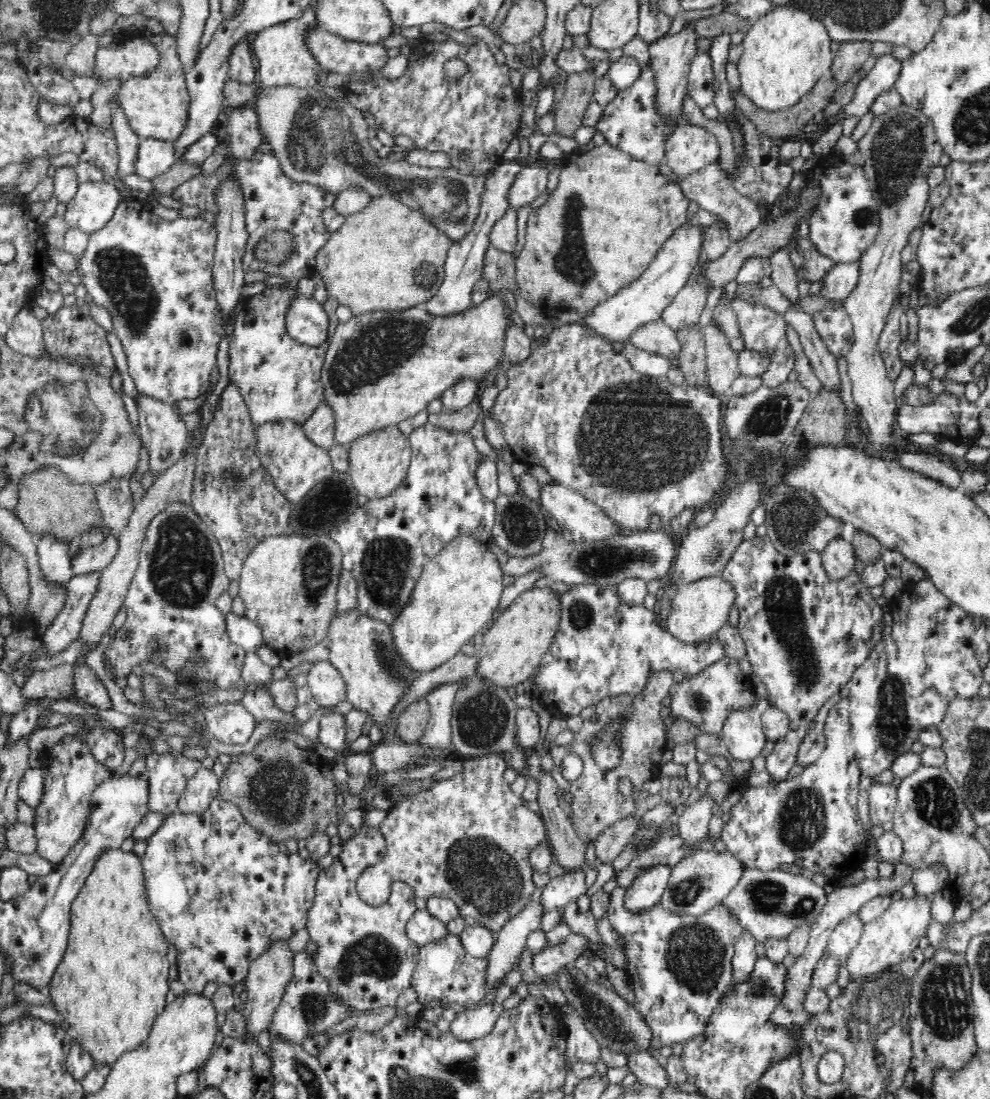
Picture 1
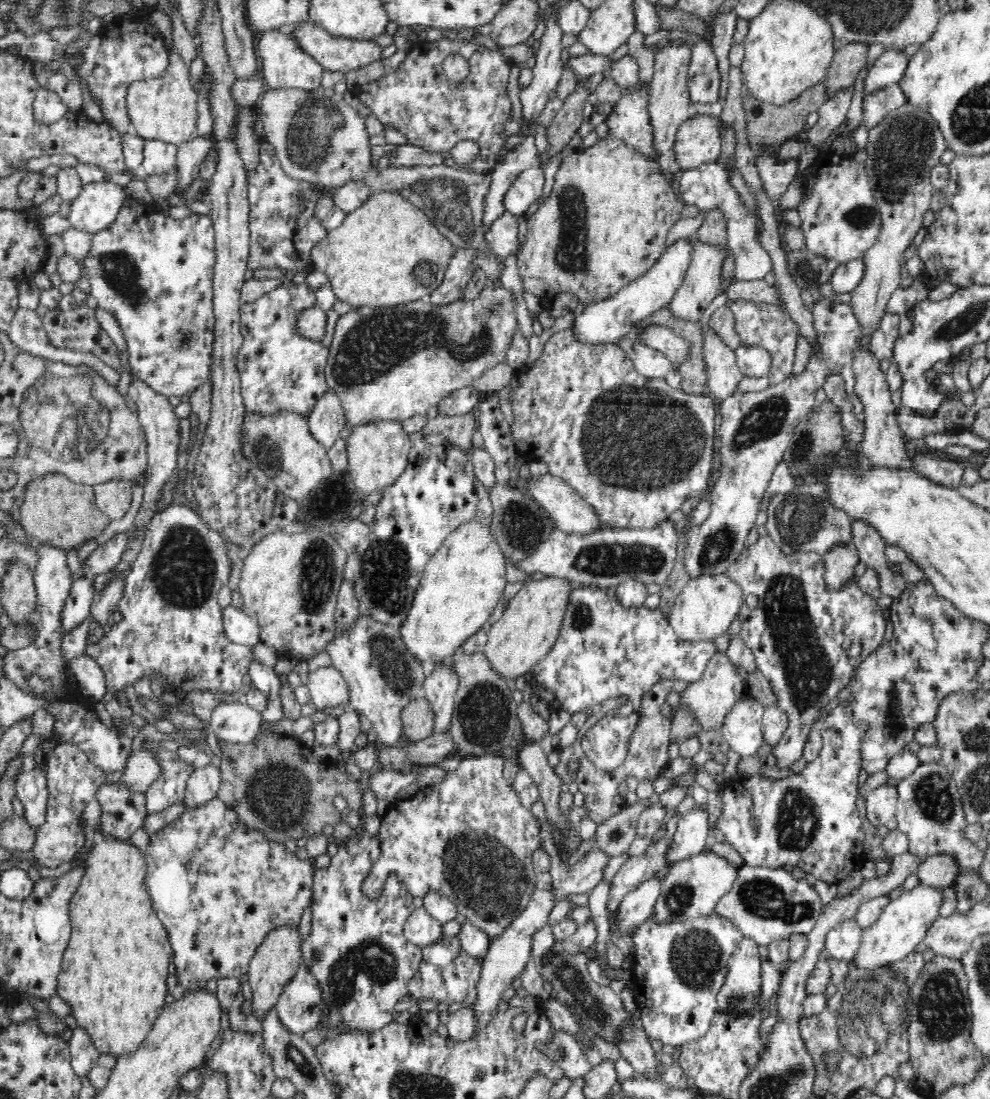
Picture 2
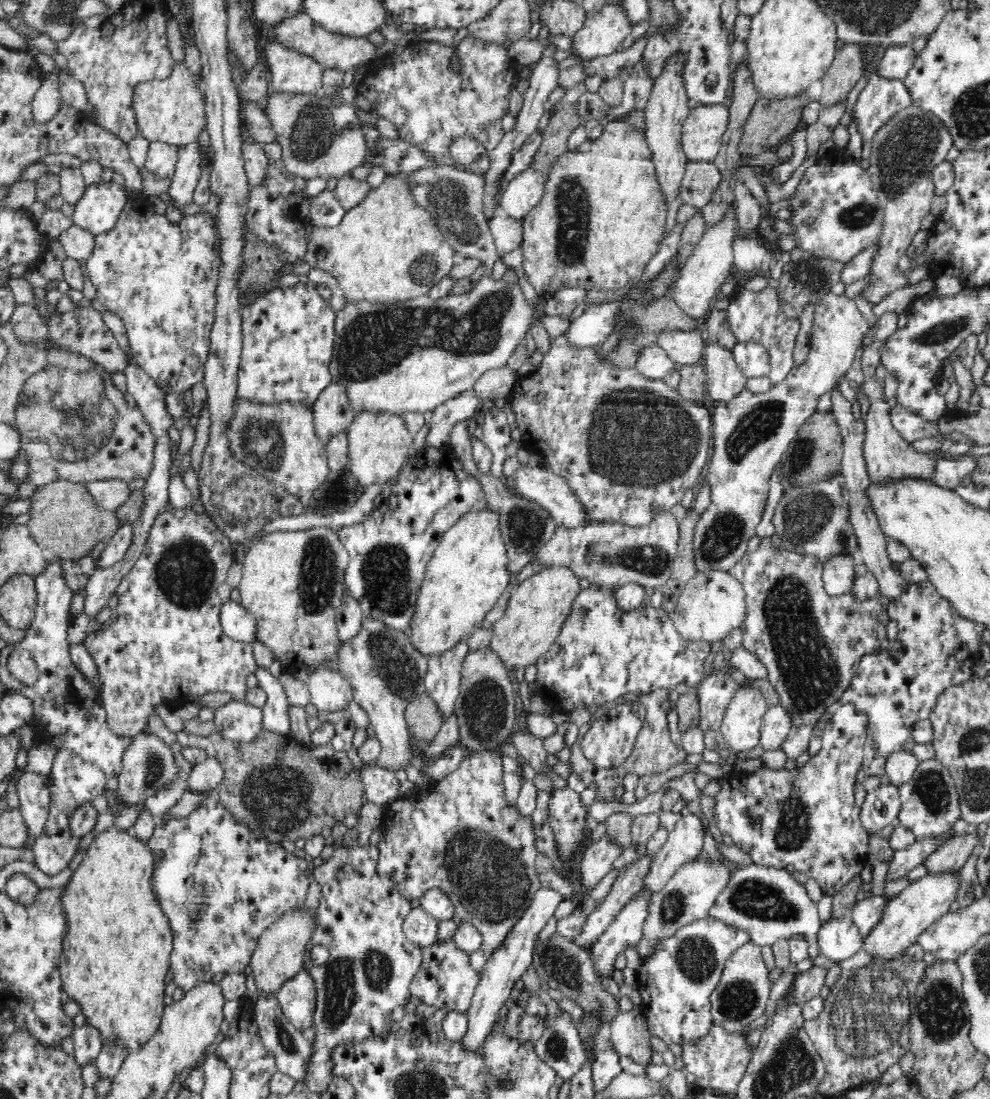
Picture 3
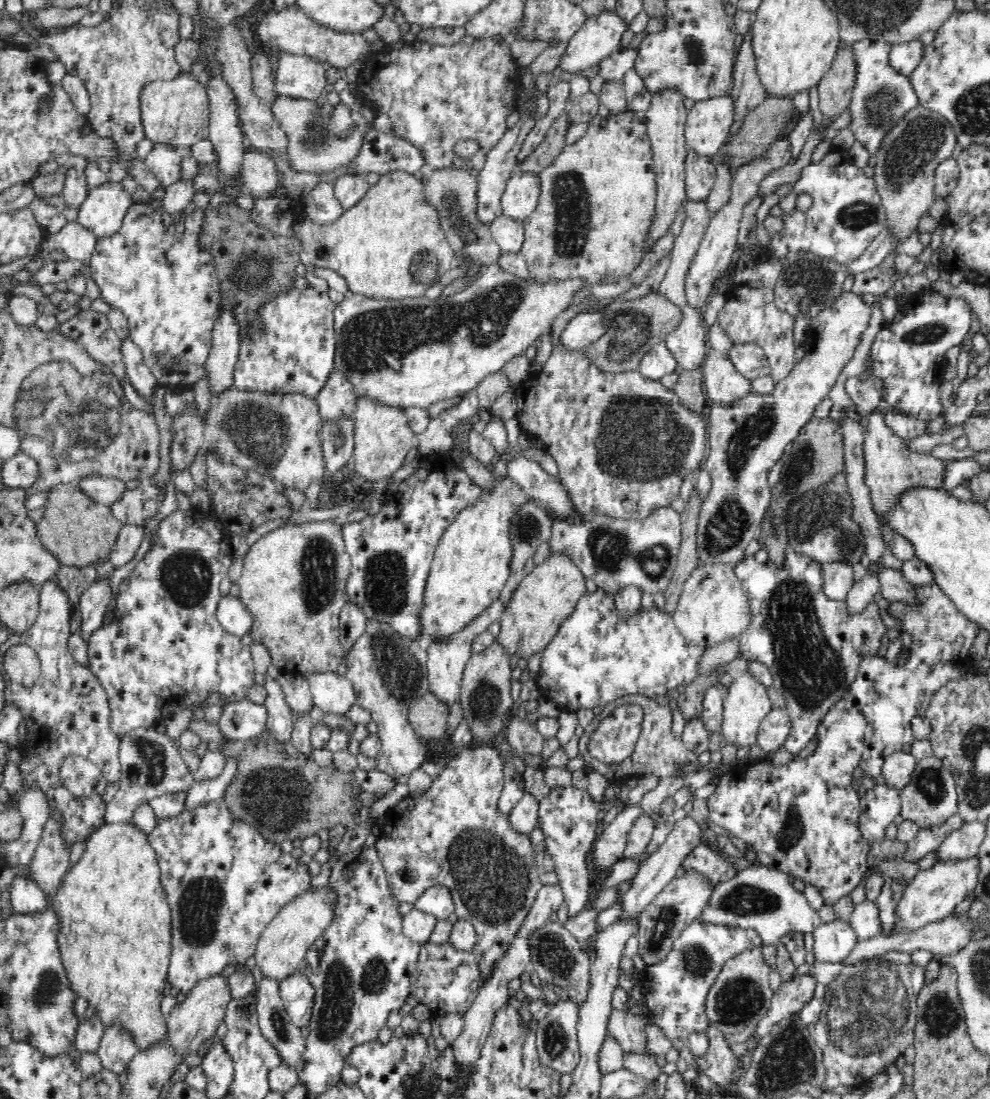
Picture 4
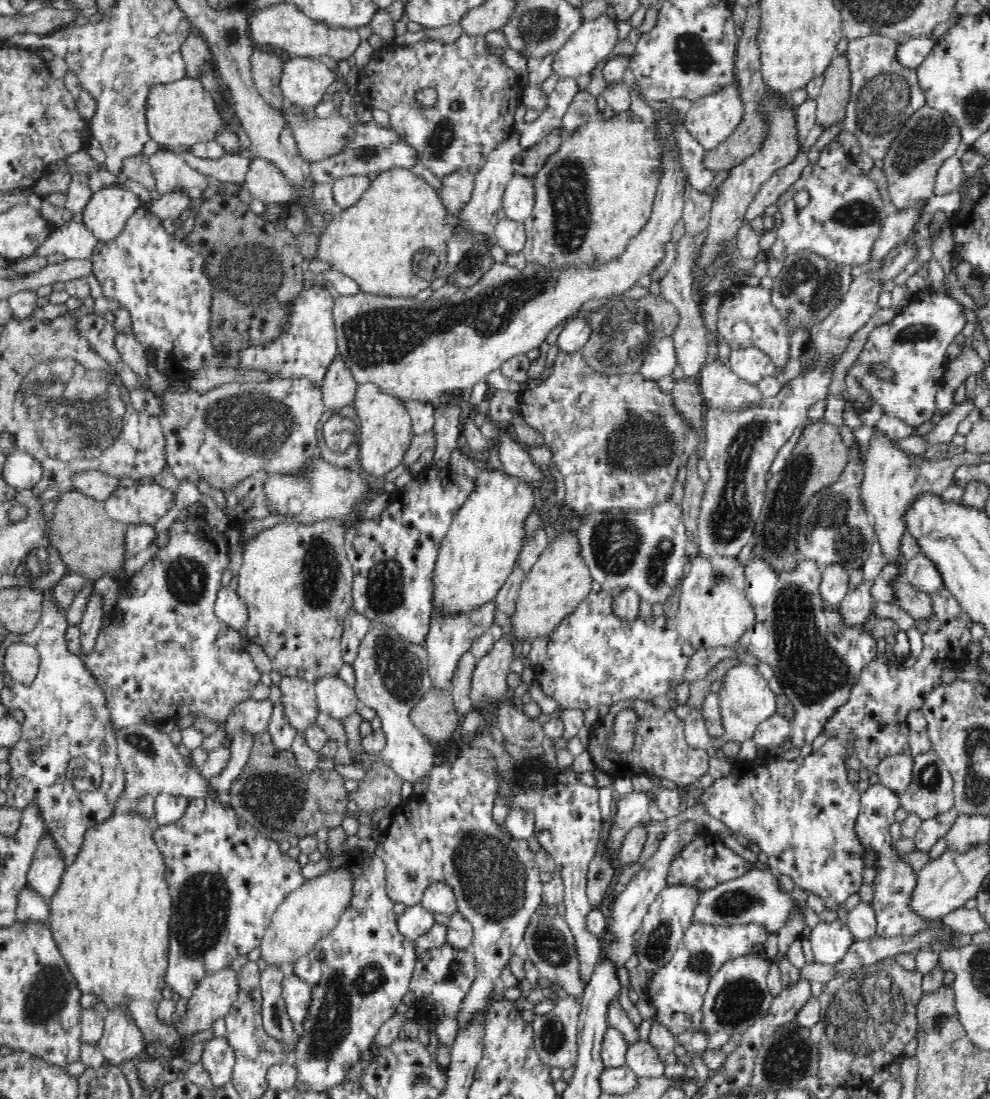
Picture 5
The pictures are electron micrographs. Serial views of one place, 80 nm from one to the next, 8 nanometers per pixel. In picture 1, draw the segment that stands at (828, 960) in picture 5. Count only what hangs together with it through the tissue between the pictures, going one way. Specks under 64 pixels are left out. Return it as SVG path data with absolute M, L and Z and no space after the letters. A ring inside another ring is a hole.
M858 914L846 918L830 934L827 944L828 955L833 955L840 962L845 962L852 955L862 934L863 925L860 923L860 919L858 919Z

